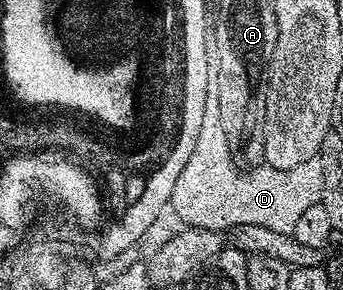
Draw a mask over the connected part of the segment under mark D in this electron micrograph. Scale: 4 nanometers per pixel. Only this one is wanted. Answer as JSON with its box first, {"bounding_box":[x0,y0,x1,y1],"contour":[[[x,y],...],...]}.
{"bounding_box":[169,79,321,233],"contour":[[[213,79],[207,87],[199,139],[195,139],[187,167],[183,167],[183,171],[179,171],[179,179],[175,179],[169,209],[181,220],[182,226],[194,229],[232,231],[238,225],[255,223],[259,227],[271,227],[271,231],[292,233],[303,211],[320,202],[321,190],[314,185],[320,180],[321,162],[317,159],[290,169],[261,167],[250,173],[242,171],[233,161],[227,139],[221,135],[219,83]]]}

